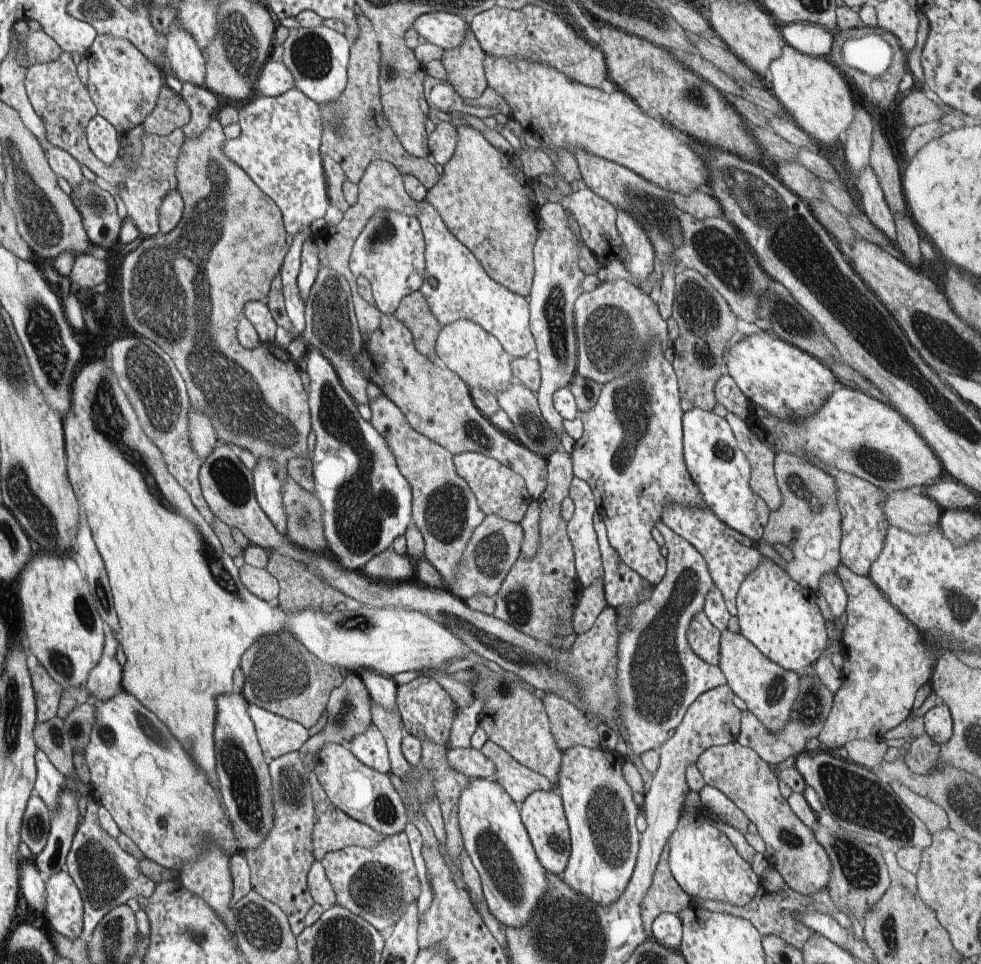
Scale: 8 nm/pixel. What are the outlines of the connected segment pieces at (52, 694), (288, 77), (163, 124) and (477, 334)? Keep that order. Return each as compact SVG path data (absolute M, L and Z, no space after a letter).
M32 653L29 654L29 668L37 692L38 720L49 721L56 717L63 688L55 680L52 680L41 662Z
M269 59L256 84L256 96L277 97L295 88L292 76L283 60Z
M166 84L161 88L156 108L142 123L146 134L167 137L190 122L190 109L185 101Z
M460 319L442 327L435 342L438 362L454 371L470 389L479 388L498 395L515 381L511 369L512 358L503 344L480 325Z

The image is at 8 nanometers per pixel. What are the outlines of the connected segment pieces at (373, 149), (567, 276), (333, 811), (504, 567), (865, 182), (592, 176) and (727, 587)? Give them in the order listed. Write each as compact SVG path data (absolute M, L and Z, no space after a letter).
M366 15L356 16L359 31L355 41L351 43L347 66L347 85L340 93L338 100L319 106L323 122L322 128L326 130L326 155L331 156L340 164L347 178L353 183L358 184L368 165L380 159L393 164L402 176L415 176L427 190L430 190L441 175L427 157L411 155L392 130L388 117L383 111L379 95L379 62L381 61L379 34L375 32Z
M547 200L538 208L538 215L543 225L533 248L535 275L528 296L529 321L537 346L535 357L541 368L541 387L535 395L548 428L553 430L555 438L559 441L565 430L563 418L554 408L553 394L558 389L568 388L576 372L578 349L574 305L578 297L585 292L582 281L586 278L578 265L579 239L570 228L564 210L565 208L554 200L551 202Z
M312 771L309 774L309 779L312 787L313 803L315 804L317 814L317 821L313 828L313 853L315 854L316 861L321 861L326 856L326 853L337 851L350 845L375 849L386 838L385 835L376 832L367 824L350 818L345 812L342 812L342 810L336 807L319 783L316 771Z
M487 515L474 529L463 555L461 563L457 566L461 571L457 572L450 591L463 601L471 599L474 595L482 593L489 597L495 596L500 590L504 578L516 559L522 552L524 532L520 523L513 523L500 518L498 515Z
M868 164L855 175L865 218L869 219L879 232L883 232L893 244L896 244L895 218L887 205L876 173Z
M577 148L574 155L579 164L582 185L612 203L616 210L622 209L629 212L646 229L655 248L657 270L660 270L663 275L657 307L661 317L667 321L672 316L672 306L676 298L675 274L678 269L673 260L673 252L681 247L683 241L679 225L679 216L682 212L674 206L673 196L675 193L665 191L658 185L648 182L645 178L621 164L602 157L595 157L581 148Z
M665 505L662 522L671 531L690 541L690 544L693 544L706 559L710 576L715 586L723 594L727 609L732 616L736 615L737 594L740 585L746 575L749 575L761 563L761 558L764 557L758 551L757 543L724 524L710 508L689 509L682 505Z

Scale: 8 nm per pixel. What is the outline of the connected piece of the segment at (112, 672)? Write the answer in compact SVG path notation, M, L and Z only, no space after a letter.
M110 633L106 635L105 652L101 656L100 664L94 667L89 674L86 690L92 703L110 700L123 690L121 680L124 675L124 668L116 659L116 648L119 640Z

